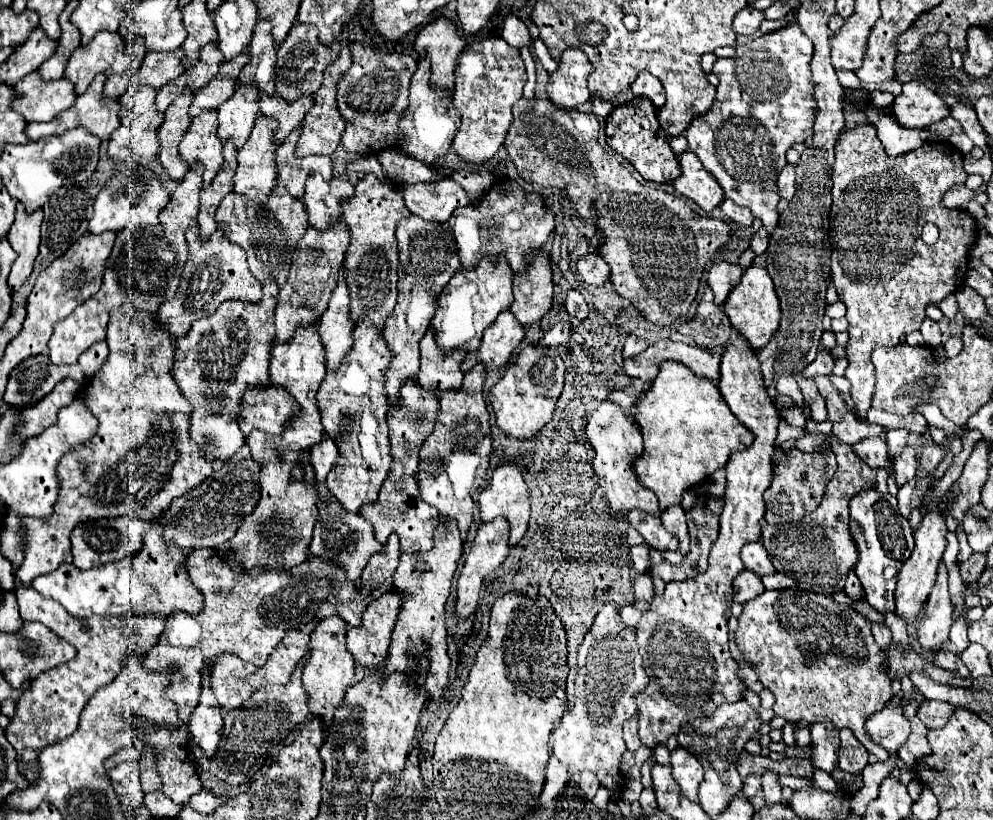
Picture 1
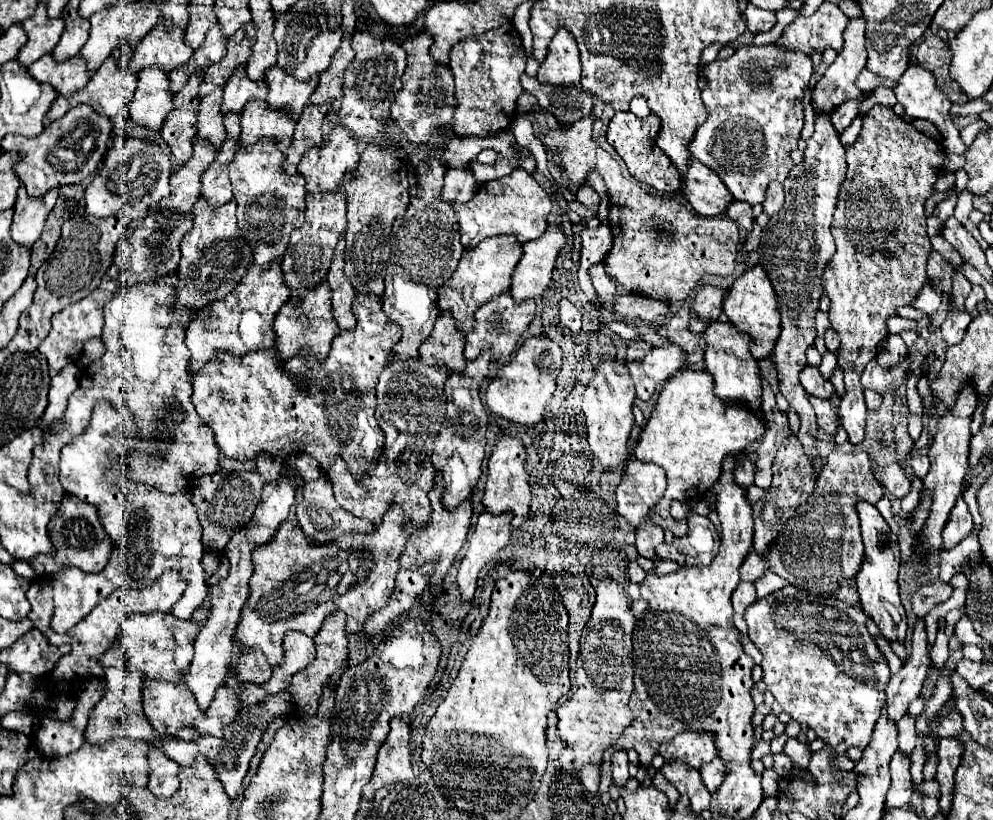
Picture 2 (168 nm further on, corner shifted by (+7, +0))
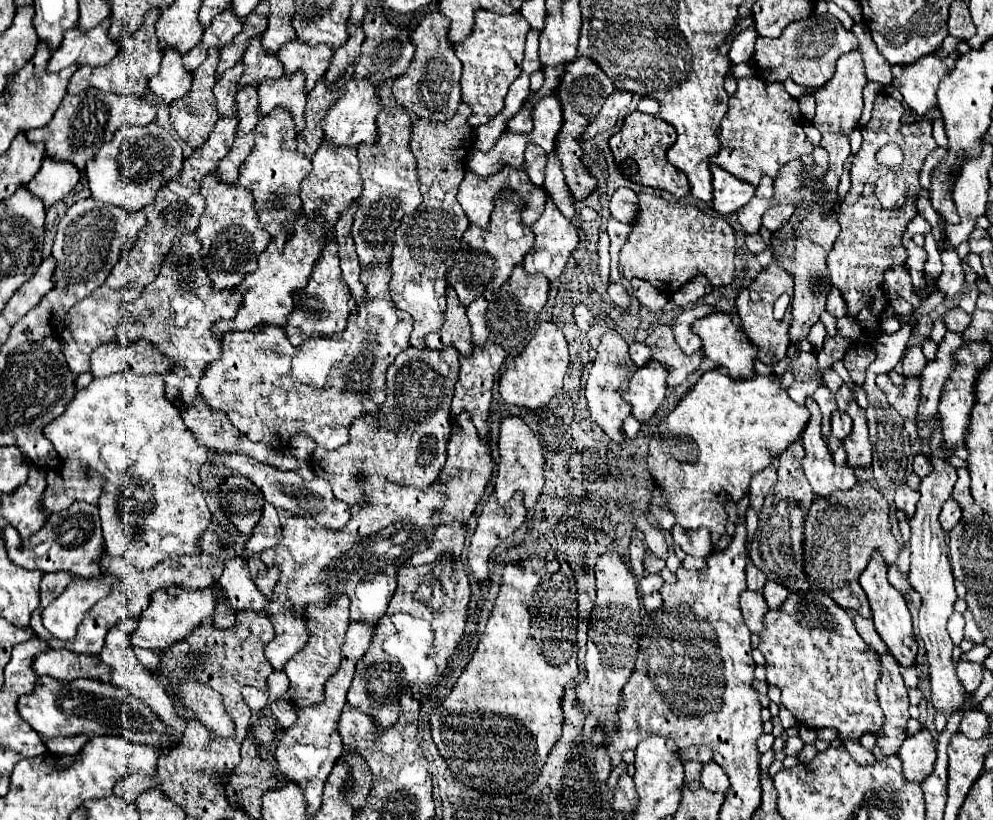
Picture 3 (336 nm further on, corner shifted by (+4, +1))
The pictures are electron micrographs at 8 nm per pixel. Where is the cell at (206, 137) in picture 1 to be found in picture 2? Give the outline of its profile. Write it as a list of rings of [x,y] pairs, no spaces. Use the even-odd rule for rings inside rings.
[[[222,86],[220,90],[212,90],[210,94],[206,94],[200,100],[200,114],[198,114],[198,138],[208,138],[216,148],[220,148],[220,144],[226,138],[224,120],[220,114],[222,94],[224,94]]]

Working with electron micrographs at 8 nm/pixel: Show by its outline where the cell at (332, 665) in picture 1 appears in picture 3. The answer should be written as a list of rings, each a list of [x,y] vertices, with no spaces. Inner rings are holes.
[[[339,597],[339,601],[331,605],[311,605],[307,609],[307,625],[311,629],[311,637],[307,645],[291,657],[291,661],[285,665],[285,673],[291,681],[287,689],[287,697],[295,707],[309,707],[317,705],[325,699],[325,681],[339,669],[341,661],[341,643],[345,639],[345,631],[349,627],[349,601],[347,597]]]

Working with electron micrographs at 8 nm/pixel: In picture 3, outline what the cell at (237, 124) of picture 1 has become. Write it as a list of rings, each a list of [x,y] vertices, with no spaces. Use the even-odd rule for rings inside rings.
[[[261,37],[251,39],[245,55],[243,55],[243,75],[239,81],[239,91],[245,89],[247,85],[257,87],[259,83],[267,79],[281,79],[283,77],[283,65],[279,65],[277,57],[263,53]]]

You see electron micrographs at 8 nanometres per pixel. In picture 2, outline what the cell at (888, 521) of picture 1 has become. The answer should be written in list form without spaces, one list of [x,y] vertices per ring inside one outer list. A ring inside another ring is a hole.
[[[860,502],[858,504],[858,516],[860,516],[860,522],[862,522],[862,538],[864,538],[864,546],[866,546],[864,564],[862,564],[862,568],[856,576],[856,586],[858,586],[862,610],[868,618],[874,620],[880,634],[888,642],[894,642],[894,640],[904,642],[908,626],[906,626],[906,612],[904,612],[904,608],[900,604],[900,596],[898,596],[900,548],[898,548],[896,536],[890,532],[888,524],[884,522],[884,518],[880,516],[876,506],[872,506],[868,502]]]

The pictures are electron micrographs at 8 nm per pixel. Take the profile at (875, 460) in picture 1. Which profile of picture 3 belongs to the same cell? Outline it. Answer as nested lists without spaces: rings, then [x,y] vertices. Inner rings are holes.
[[[903,483],[903,485],[899,485],[895,489],[895,507],[901,509],[901,511],[905,511],[907,517],[911,517],[915,513],[917,501],[919,501],[919,493],[913,491],[907,483]]]

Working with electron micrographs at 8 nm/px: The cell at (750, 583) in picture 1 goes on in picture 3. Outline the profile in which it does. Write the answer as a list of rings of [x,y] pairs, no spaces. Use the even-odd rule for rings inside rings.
[[[745,589],[741,593],[741,613],[745,619],[745,625],[749,627],[749,631],[759,633],[763,627],[763,615],[769,611],[763,593],[761,591],[749,591]]]

